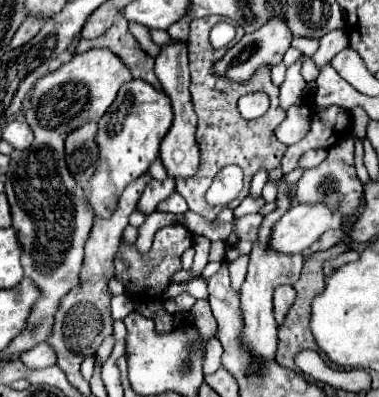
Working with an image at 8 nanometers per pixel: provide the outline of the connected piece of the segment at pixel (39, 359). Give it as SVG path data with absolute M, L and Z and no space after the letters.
M41 343L39 347L35 347L31 351L25 351L21 355L21 361L27 367L31 367L31 369L39 369L39 367L51 367L51 365L55 365L57 355L55 355L53 347L49 347L47 343Z

